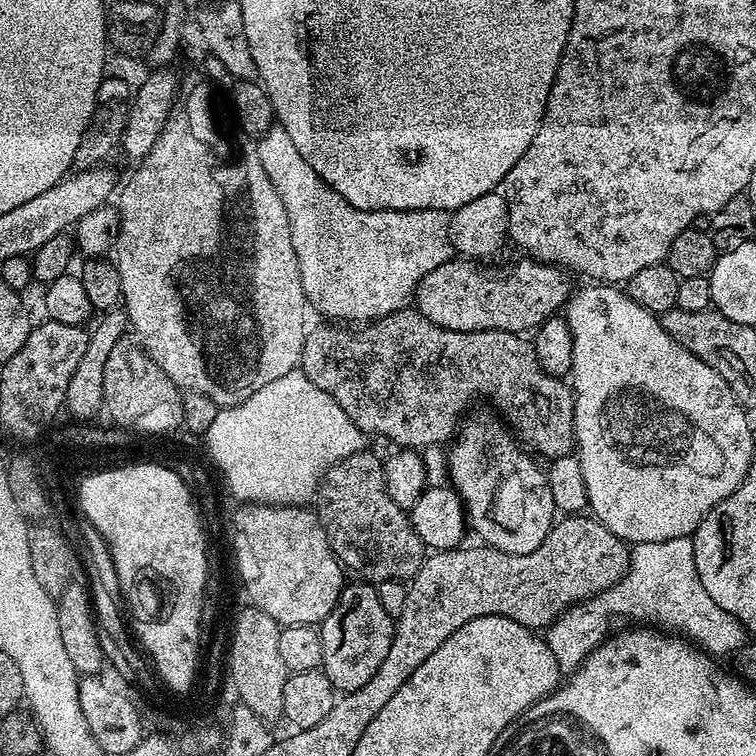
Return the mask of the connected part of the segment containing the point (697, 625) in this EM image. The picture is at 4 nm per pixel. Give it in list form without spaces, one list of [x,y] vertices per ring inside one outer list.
[[[691,536],[635,545],[628,570],[617,584],[580,604],[570,606],[554,623],[548,625],[546,639],[550,654],[558,658],[561,673],[575,672],[580,663],[602,641],[608,639],[619,620],[632,620],[628,622],[640,626],[661,624],[669,633],[687,638],[716,658],[731,657],[750,640],[742,622],[738,622],[734,614],[726,614],[726,610],[722,610],[722,606],[718,606],[718,602],[706,594],[706,586],[702,586],[694,566]]]

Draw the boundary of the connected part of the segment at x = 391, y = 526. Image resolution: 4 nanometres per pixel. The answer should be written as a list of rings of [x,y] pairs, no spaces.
[[[371,450],[350,454],[324,471],[324,477],[320,480],[319,488],[316,489],[314,511],[322,530],[326,530],[326,538],[341,565],[349,573],[361,572],[364,575],[361,577],[373,586],[383,580],[407,581],[416,575],[417,570],[425,562],[424,543],[418,538],[409,513],[396,505],[394,498],[390,498],[390,494],[386,491],[384,465],[381,457],[379,455],[376,457]]]

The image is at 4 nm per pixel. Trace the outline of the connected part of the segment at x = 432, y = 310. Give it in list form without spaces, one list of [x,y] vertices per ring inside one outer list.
[[[453,258],[448,260],[442,266],[438,266],[434,270],[430,270],[430,274],[426,274],[426,278],[422,278],[422,282],[418,282],[416,294],[414,297],[414,307],[417,312],[421,312],[427,320],[434,322],[434,326],[442,326],[446,330],[458,330],[459,332],[477,332],[478,330],[502,330],[503,332],[518,332],[521,334],[531,333],[533,330],[545,324],[551,316],[557,315],[567,305],[569,296],[574,291],[574,284],[567,280],[565,269],[556,267],[555,264],[543,264],[541,260],[533,260],[531,258],[520,258],[517,264],[512,264],[509,268],[500,268],[495,272],[492,268],[483,268],[483,263],[477,262],[472,258]]]

